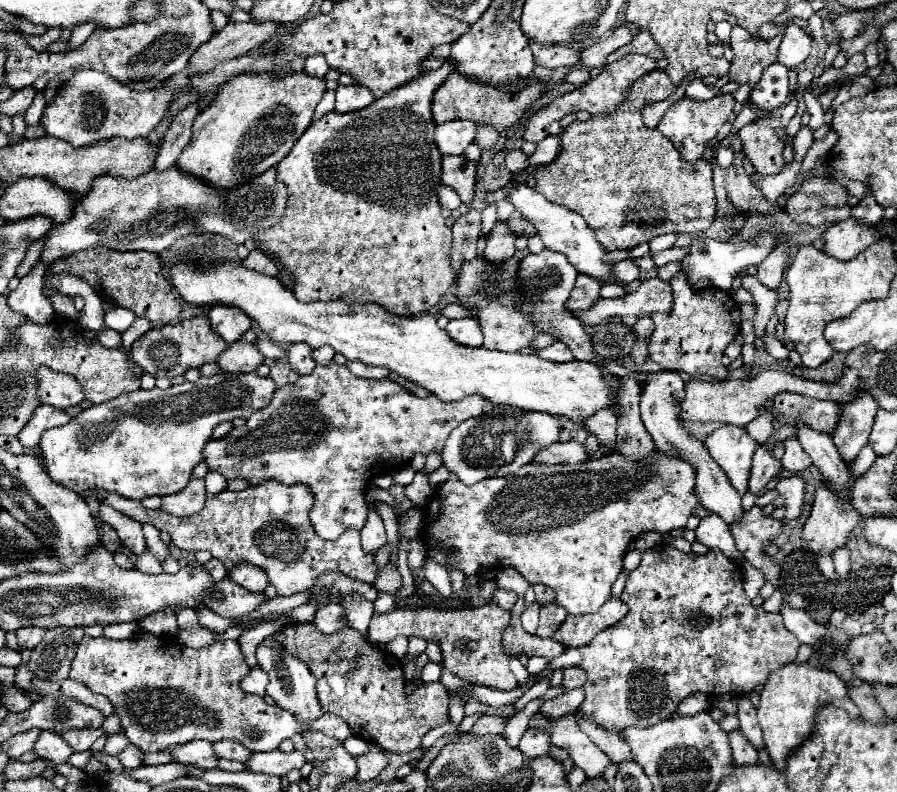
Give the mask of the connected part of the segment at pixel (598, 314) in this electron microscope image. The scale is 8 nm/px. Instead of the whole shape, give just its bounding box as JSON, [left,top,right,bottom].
[574,278,672,326]

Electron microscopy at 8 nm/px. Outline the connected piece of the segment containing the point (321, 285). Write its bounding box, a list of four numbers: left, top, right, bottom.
[256,60,456,316]

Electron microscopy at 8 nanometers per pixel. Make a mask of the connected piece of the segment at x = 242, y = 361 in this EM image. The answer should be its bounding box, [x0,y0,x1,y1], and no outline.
[216,340,264,374]

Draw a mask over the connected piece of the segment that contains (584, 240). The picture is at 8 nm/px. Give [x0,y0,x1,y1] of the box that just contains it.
[508,184,614,280]

